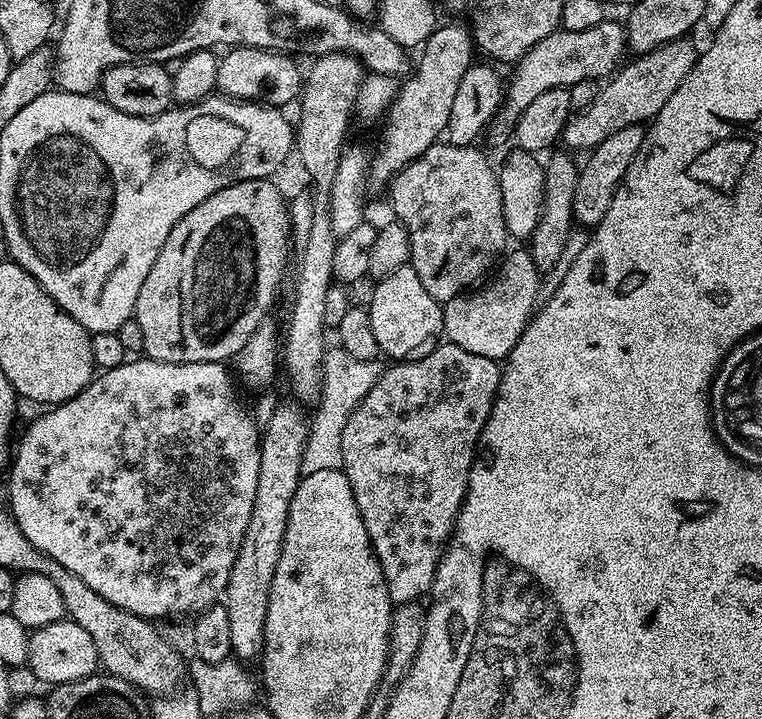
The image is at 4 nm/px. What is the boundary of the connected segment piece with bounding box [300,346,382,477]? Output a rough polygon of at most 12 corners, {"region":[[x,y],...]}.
{"region":[[325,351],[301,477],[341,470],[342,430],[382,368]]}

